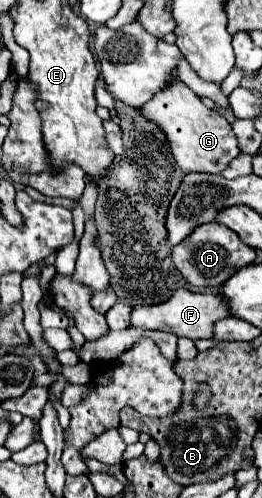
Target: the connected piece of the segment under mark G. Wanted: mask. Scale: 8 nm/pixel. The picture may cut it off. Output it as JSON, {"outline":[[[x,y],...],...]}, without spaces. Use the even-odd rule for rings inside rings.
{"outline":[[[174,78],[168,88],[156,92],[152,100],[140,108],[140,114],[148,122],[152,122],[160,132],[164,132],[174,160],[186,174],[188,172],[220,174],[228,166],[228,162],[240,154],[230,122],[222,114],[206,108],[202,100],[178,78]]]}

